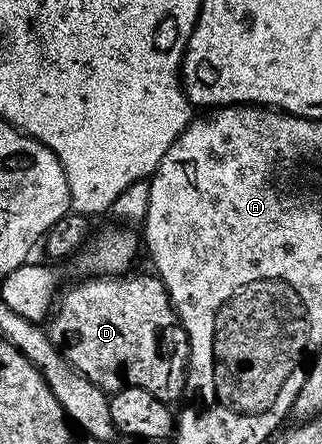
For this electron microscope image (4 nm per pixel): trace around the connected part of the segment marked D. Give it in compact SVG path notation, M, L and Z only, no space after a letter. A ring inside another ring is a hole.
M149 271L136 273L93 275L88 279L81 279L78 285L73 285L65 294L60 294L55 312L48 318L47 332L51 343L60 348L71 367L75 367L101 389L118 391L124 387L139 387L161 401L177 403L182 400L185 374L189 372L189 336L181 326L167 287L160 277Z

